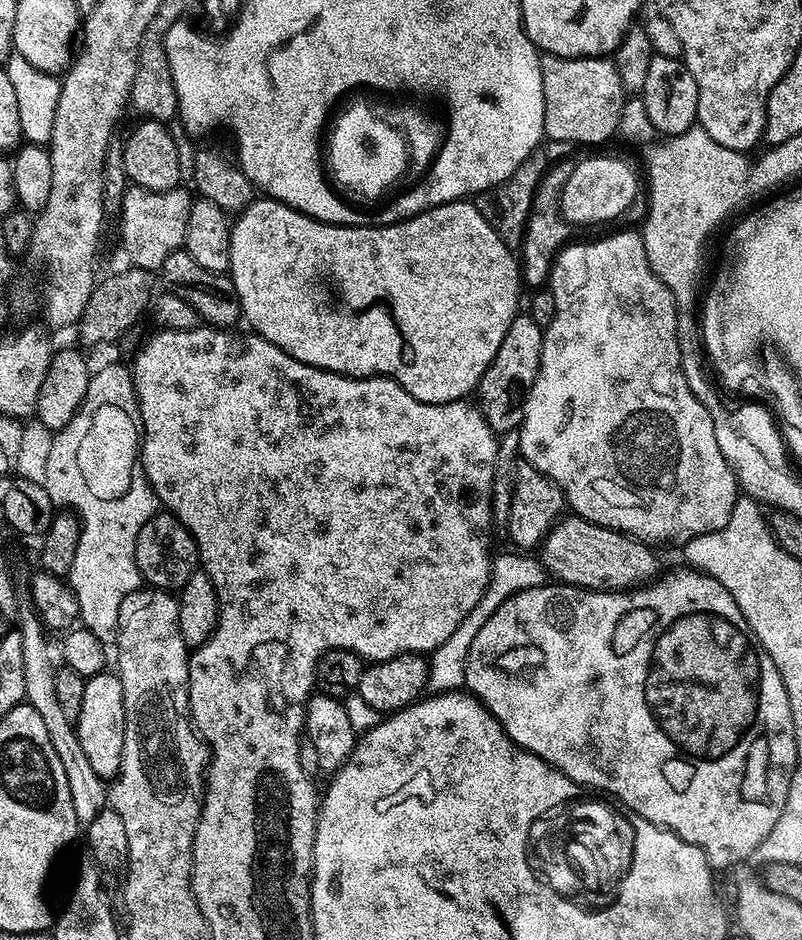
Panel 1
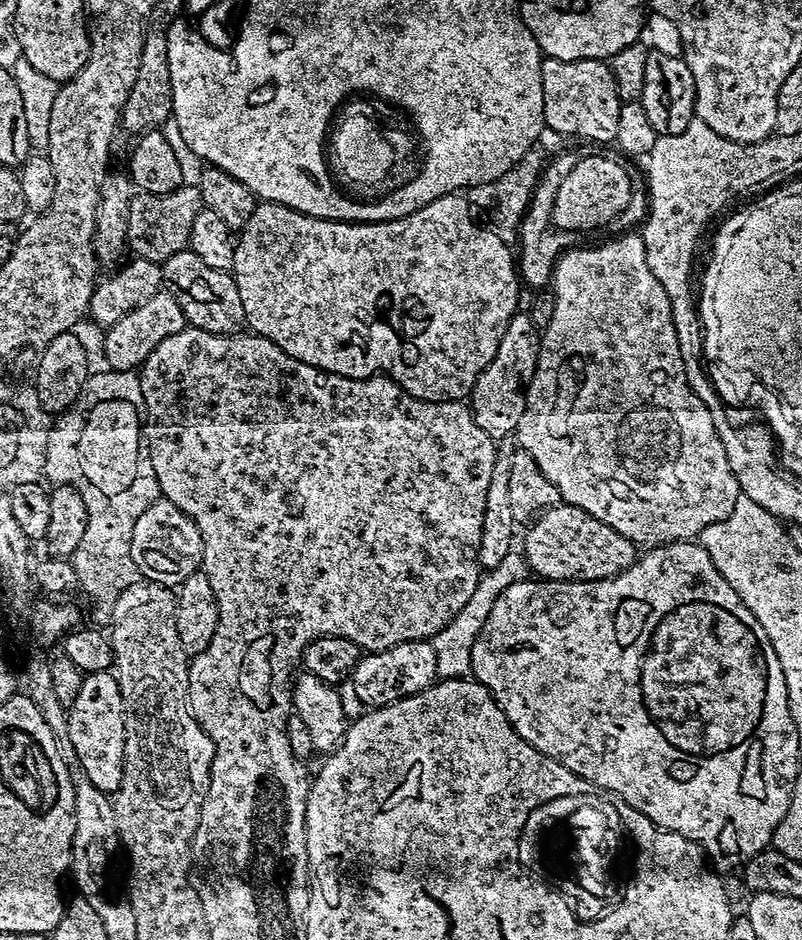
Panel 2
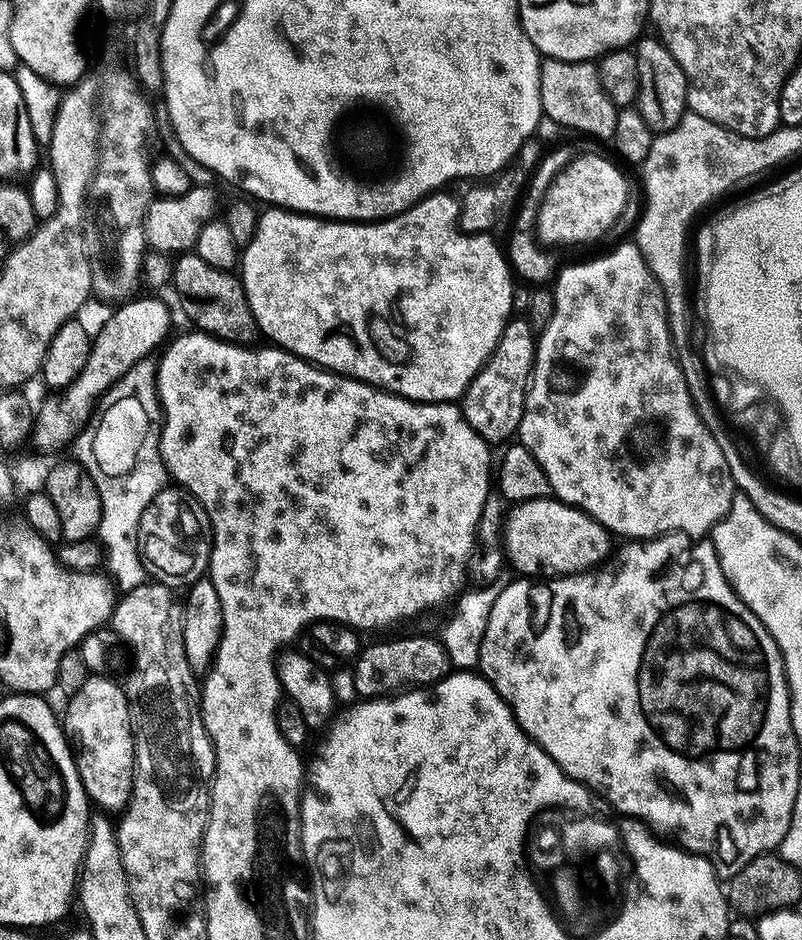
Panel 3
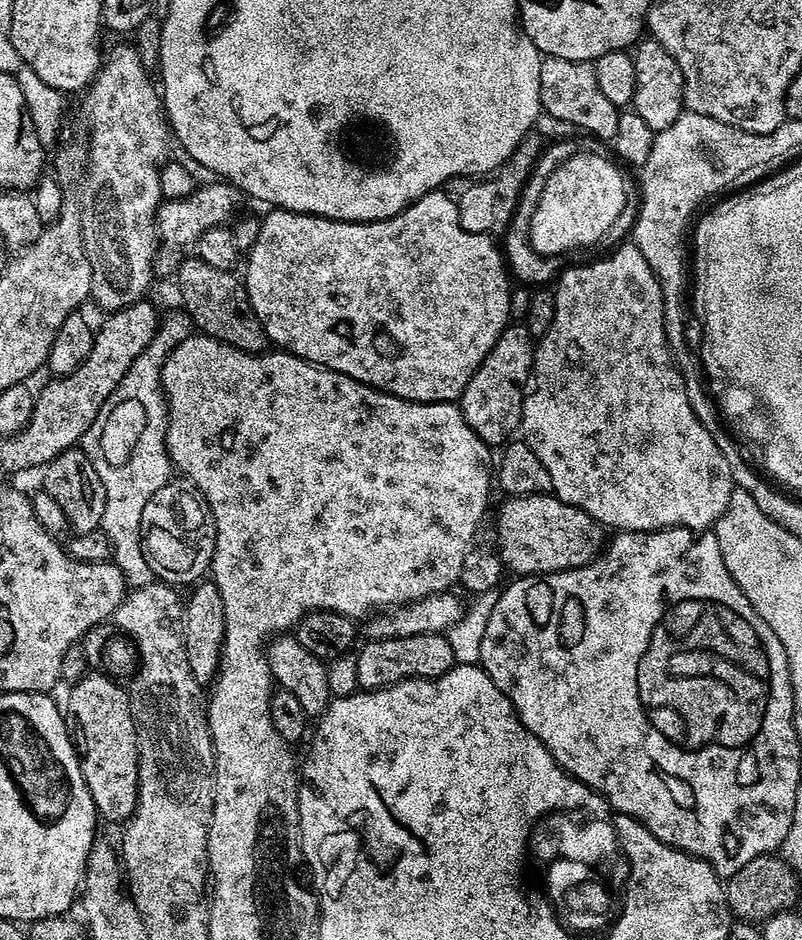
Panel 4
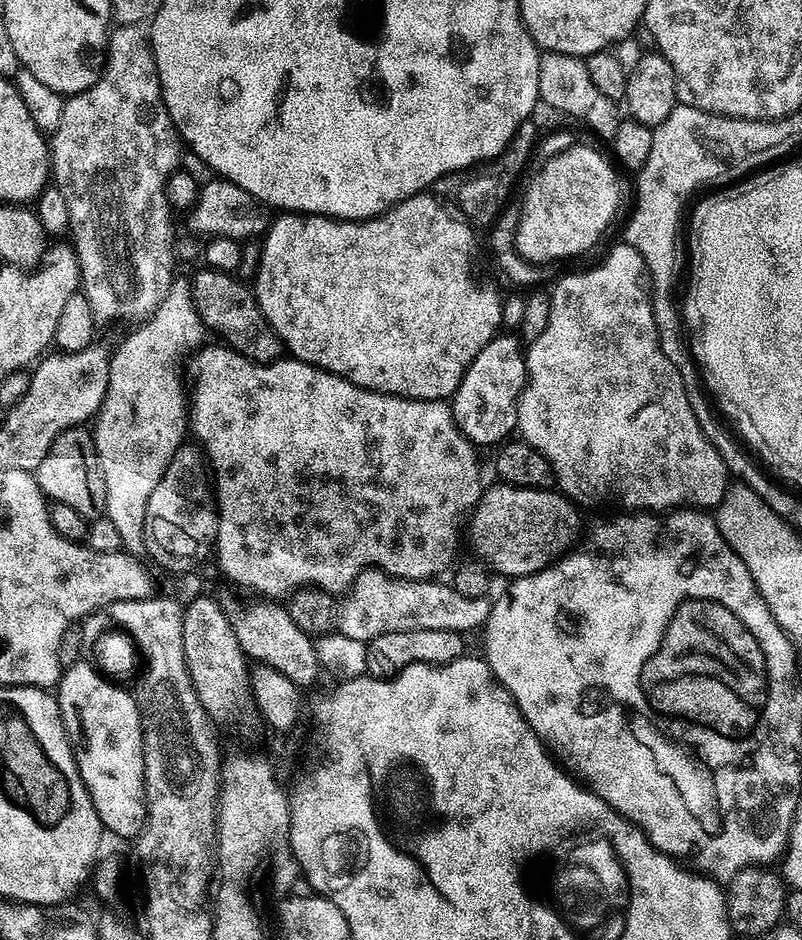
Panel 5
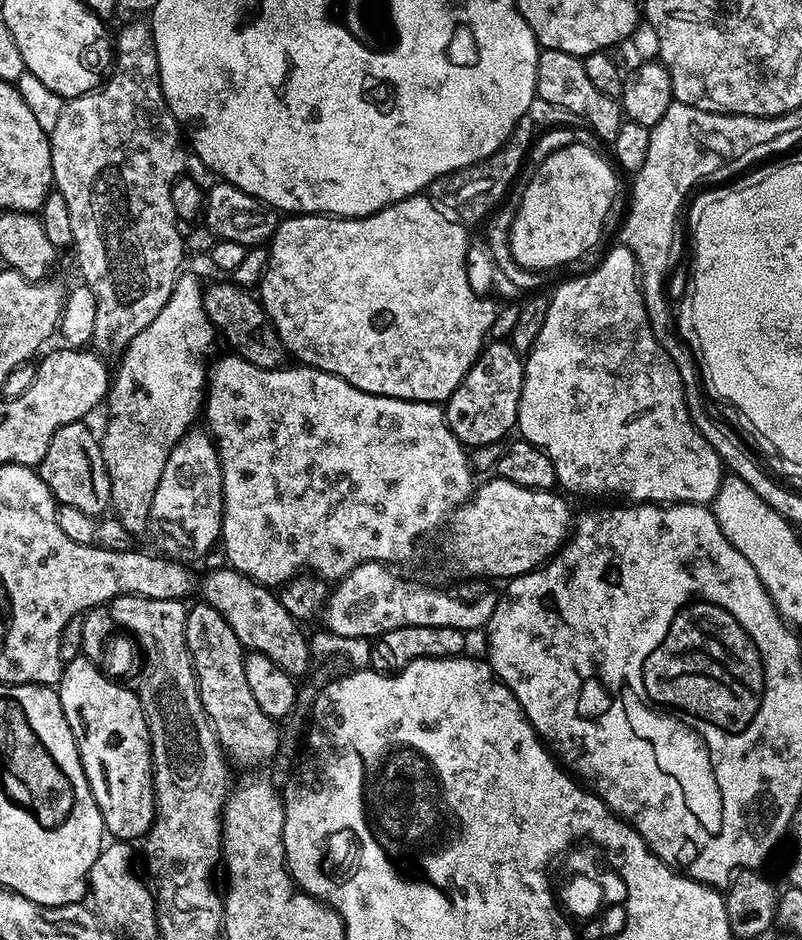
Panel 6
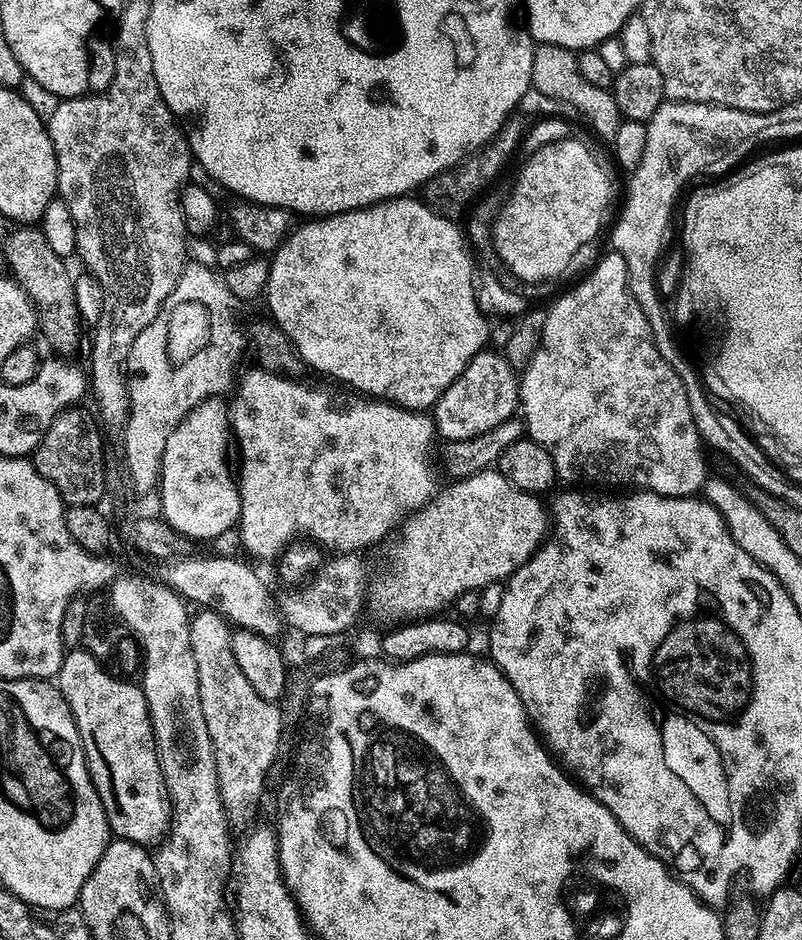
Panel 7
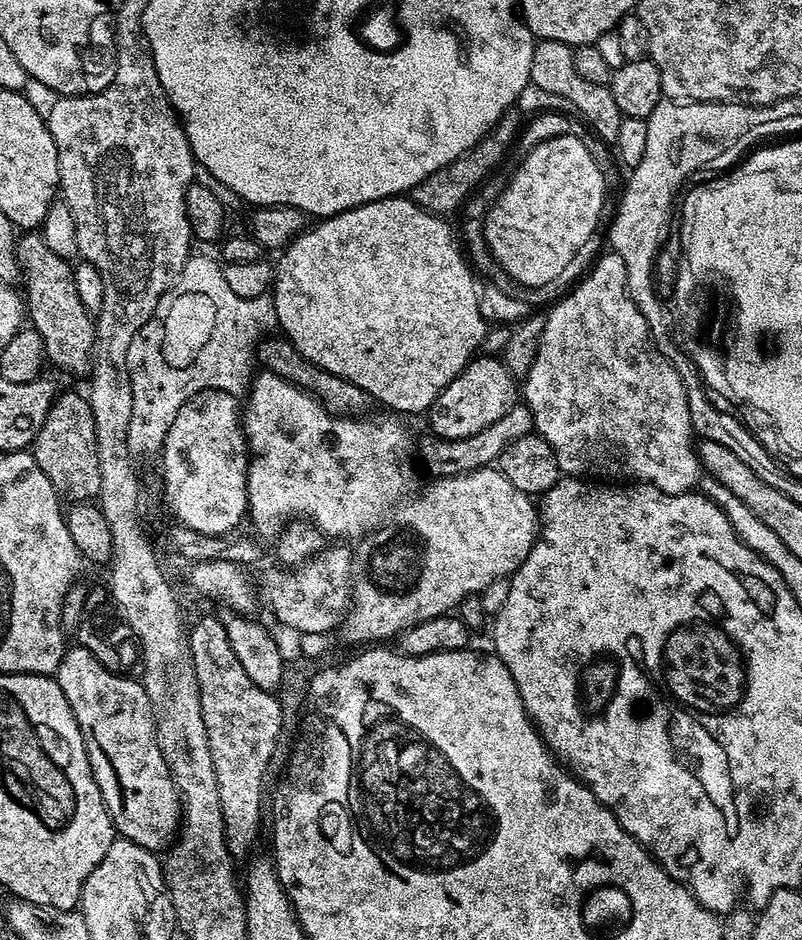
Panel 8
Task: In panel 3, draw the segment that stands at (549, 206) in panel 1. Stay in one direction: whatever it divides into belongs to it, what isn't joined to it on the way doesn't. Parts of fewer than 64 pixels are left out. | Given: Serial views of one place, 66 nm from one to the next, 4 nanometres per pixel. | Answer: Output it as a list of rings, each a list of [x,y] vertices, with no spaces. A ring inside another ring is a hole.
[[[556,146],[551,149],[553,152],[545,151],[541,155],[540,163],[544,165],[544,168],[537,166],[536,169],[540,171],[540,176],[533,172],[530,177],[536,181],[536,184],[529,180],[526,185],[526,188],[531,190],[532,196],[529,196],[526,192],[523,193],[518,205],[518,211],[510,224],[510,227],[512,227],[512,237],[508,240],[508,252],[506,248],[506,260],[507,256],[509,260],[507,260],[507,263],[519,279],[521,276],[522,279],[529,280],[532,286],[547,285],[558,272],[558,263],[556,264],[555,258],[548,253],[551,251],[545,247],[537,235],[537,224],[539,222],[539,210],[546,198],[546,192],[550,190],[554,178],[570,163],[574,155],[573,149],[570,150],[566,147],[568,146]]]

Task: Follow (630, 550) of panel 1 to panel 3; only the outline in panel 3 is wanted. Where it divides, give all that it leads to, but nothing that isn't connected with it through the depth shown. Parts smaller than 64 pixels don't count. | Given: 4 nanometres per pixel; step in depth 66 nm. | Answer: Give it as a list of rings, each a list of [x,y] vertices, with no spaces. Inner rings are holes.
[[[555,498],[517,503],[508,512],[504,524],[507,563],[513,564],[524,578],[576,576],[579,572],[595,569],[613,555],[611,539],[608,529],[592,516]]]

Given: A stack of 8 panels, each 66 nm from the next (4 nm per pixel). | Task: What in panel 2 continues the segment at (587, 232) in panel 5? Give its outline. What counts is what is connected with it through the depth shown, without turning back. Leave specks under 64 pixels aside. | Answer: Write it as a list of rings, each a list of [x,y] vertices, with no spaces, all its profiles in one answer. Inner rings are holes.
[[[604,156],[577,159],[574,170],[562,182],[558,198],[554,198],[552,223],[565,234],[588,232],[608,224],[632,200],[632,182],[628,172],[616,160]]]

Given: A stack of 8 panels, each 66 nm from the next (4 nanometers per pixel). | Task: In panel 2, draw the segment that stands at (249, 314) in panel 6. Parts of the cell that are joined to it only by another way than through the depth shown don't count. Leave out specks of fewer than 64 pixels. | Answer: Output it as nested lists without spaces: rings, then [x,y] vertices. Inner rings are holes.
[[[190,250],[170,254],[163,262],[163,287],[182,306],[185,321],[198,330],[206,330],[210,334],[235,336],[245,331],[248,319],[246,306],[242,306],[242,294],[238,294],[238,282],[231,271],[214,270],[214,266],[206,266],[198,254]]]

